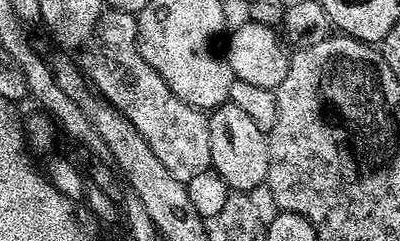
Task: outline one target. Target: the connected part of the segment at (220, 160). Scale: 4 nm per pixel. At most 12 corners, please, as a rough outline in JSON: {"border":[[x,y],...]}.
{"border":[[237,105],[207,115],[211,167],[232,192],[269,173],[267,136]]}

